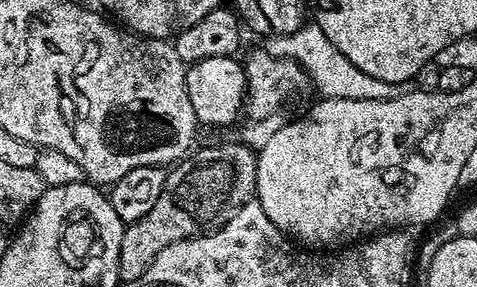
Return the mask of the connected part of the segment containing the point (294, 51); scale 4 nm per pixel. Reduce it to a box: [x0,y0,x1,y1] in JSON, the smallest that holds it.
[268,24,402,101]

